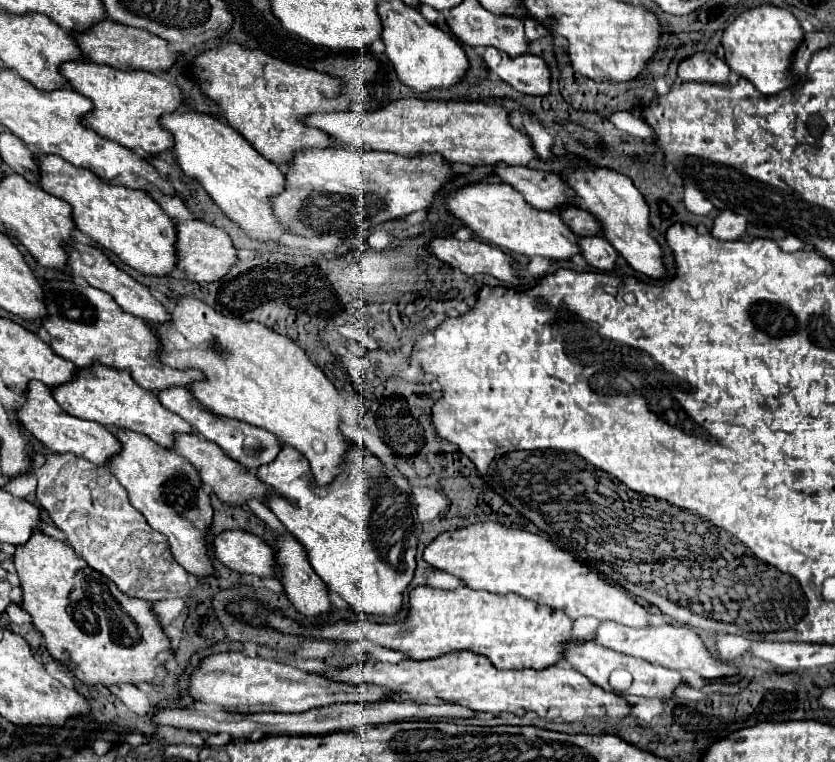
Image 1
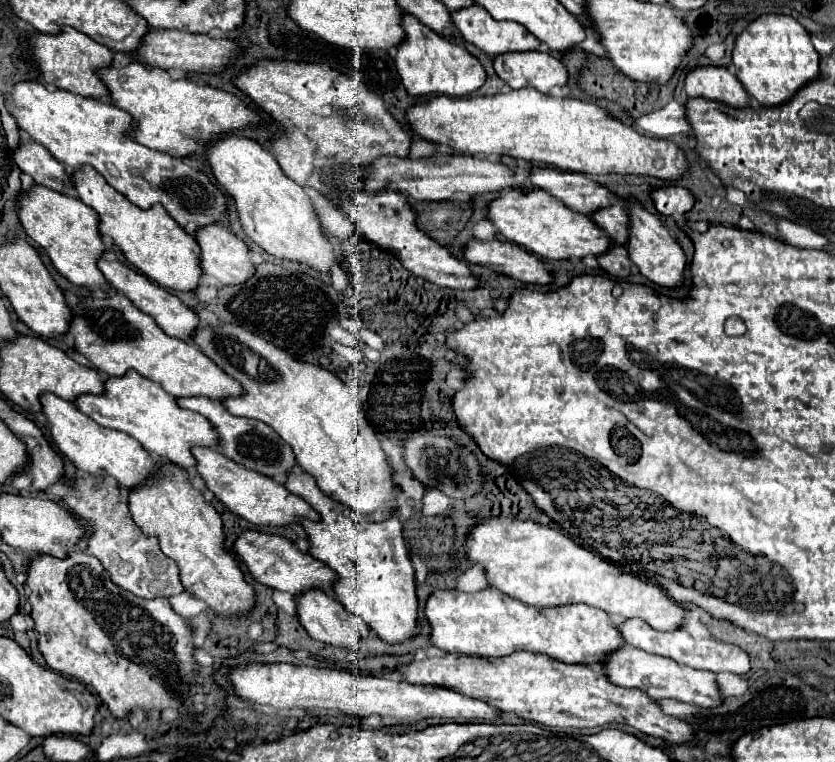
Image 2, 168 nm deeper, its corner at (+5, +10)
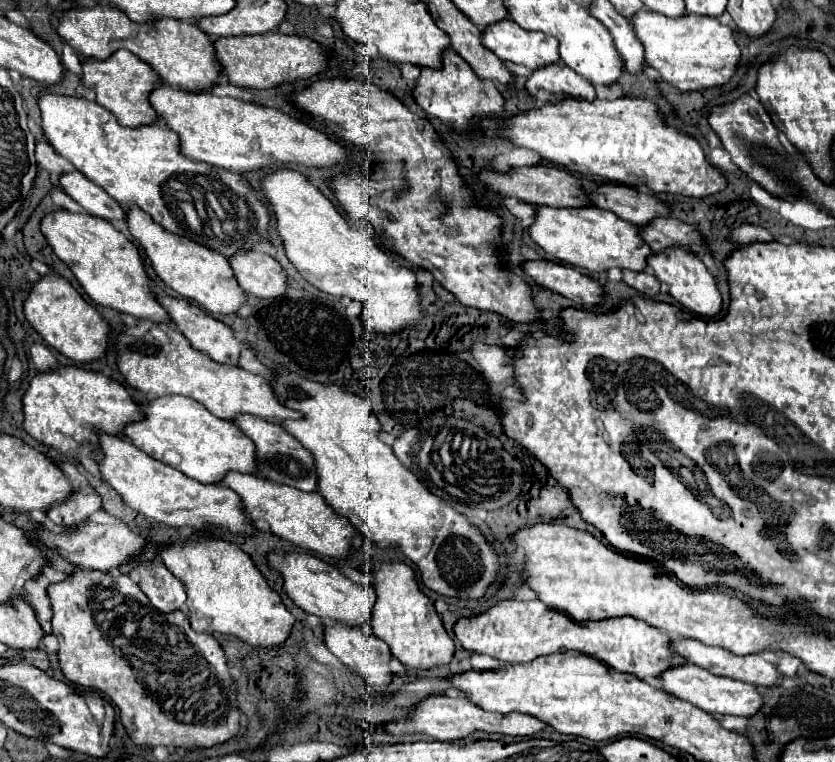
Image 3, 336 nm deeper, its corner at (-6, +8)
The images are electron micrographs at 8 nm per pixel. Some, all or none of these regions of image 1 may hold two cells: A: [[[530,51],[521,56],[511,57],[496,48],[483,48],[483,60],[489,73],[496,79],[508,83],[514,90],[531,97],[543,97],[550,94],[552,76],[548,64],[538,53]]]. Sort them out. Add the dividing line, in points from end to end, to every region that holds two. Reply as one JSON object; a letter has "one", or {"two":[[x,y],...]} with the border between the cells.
{"A":"one"}

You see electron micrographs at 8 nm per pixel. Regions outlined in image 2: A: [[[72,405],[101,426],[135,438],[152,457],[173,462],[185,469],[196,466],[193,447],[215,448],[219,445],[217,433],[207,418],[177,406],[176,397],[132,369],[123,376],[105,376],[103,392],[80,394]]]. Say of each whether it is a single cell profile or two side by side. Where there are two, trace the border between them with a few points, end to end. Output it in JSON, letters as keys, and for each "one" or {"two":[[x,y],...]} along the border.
{"A":"one"}

